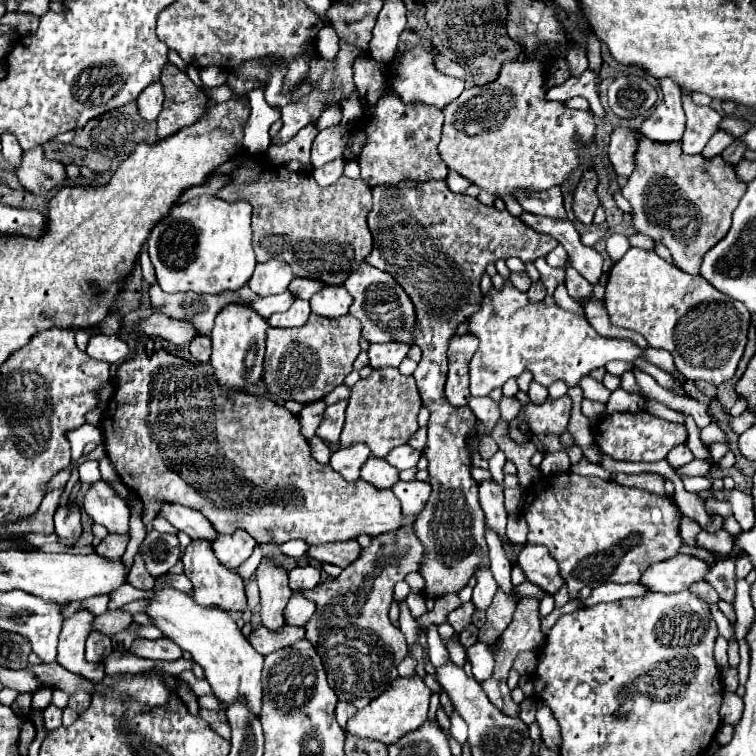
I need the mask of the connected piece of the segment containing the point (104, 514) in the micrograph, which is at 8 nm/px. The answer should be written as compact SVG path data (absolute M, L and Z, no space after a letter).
M105 481L91 485L83 499L83 509L95 519L95 523L105 525L109 533L129 535L129 509Z

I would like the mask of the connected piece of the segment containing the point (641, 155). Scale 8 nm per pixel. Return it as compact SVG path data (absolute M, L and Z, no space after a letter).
M639 135L635 171L621 189L635 215L633 225L639 233L661 241L673 257L673 265L689 275L699 275L703 255L721 241L731 227L731 213L745 195L747 183L739 181L735 169L721 157L705 161L701 155L685 155L675 145L651 145Z

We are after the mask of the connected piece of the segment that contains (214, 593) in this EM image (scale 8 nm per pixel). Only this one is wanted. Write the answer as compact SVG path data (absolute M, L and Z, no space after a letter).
M193 541L185 555L183 555L183 565L185 565L185 575L193 581L193 597L199 605L215 605L221 611L241 611L247 613L247 597L245 597L245 583L239 575L231 573L227 567L219 565L211 545L205 541Z

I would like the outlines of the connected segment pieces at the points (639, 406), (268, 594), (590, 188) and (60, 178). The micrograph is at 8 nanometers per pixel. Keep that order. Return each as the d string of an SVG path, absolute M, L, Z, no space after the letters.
M617 389L611 393L611 399L607 403L607 415L613 413L641 413L645 411L645 399L635 393L627 393L623 389Z
M261 561L257 569L257 585L261 591L261 623L269 631L281 631L285 627L283 605L291 597L287 585L287 571L273 567L269 561Z
M587 167L581 181L577 183L577 187L573 191L573 213L585 225L591 225L593 213L599 207L599 197L595 191L597 185L599 185L599 177L597 177L595 169Z
M41 147L23 151L17 173L21 185L35 195L43 195L55 187L61 187L63 181L67 179L65 165L59 161L45 159Z

